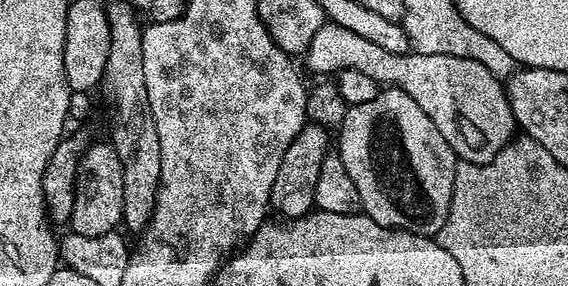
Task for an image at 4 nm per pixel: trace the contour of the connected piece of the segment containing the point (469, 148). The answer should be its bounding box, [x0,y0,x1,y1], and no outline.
[302,23,518,165]

